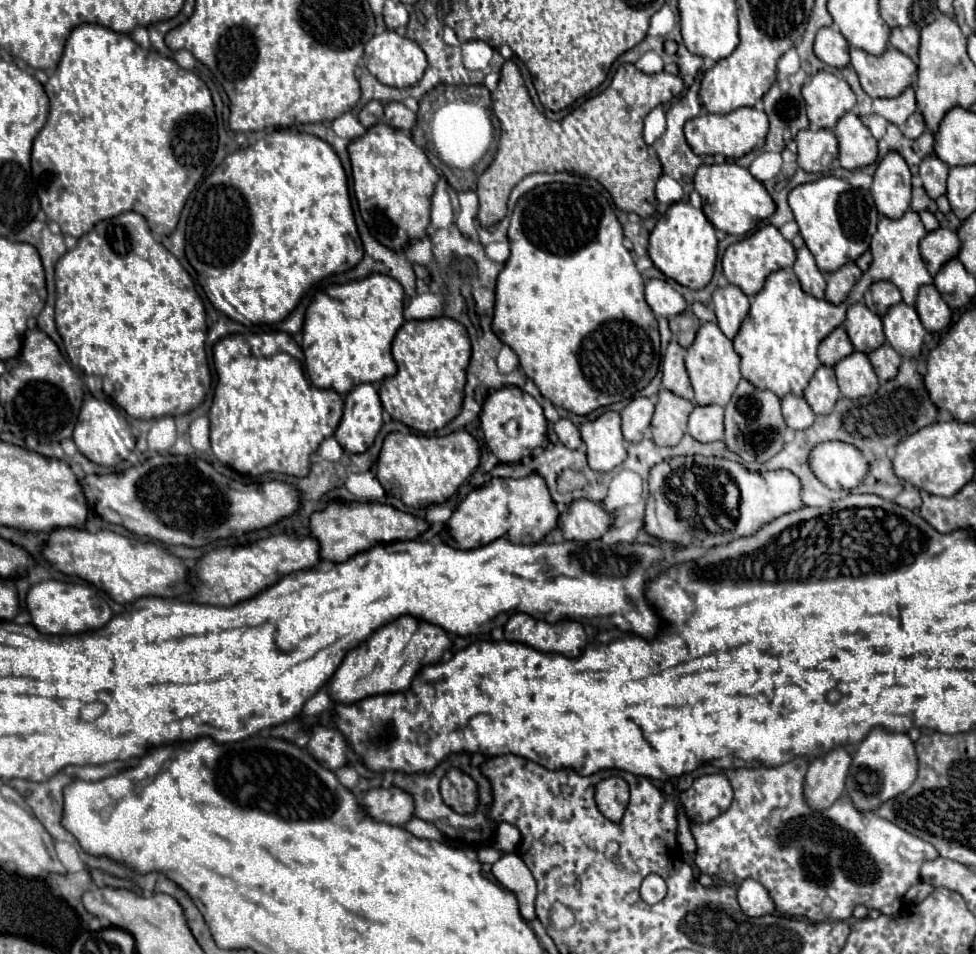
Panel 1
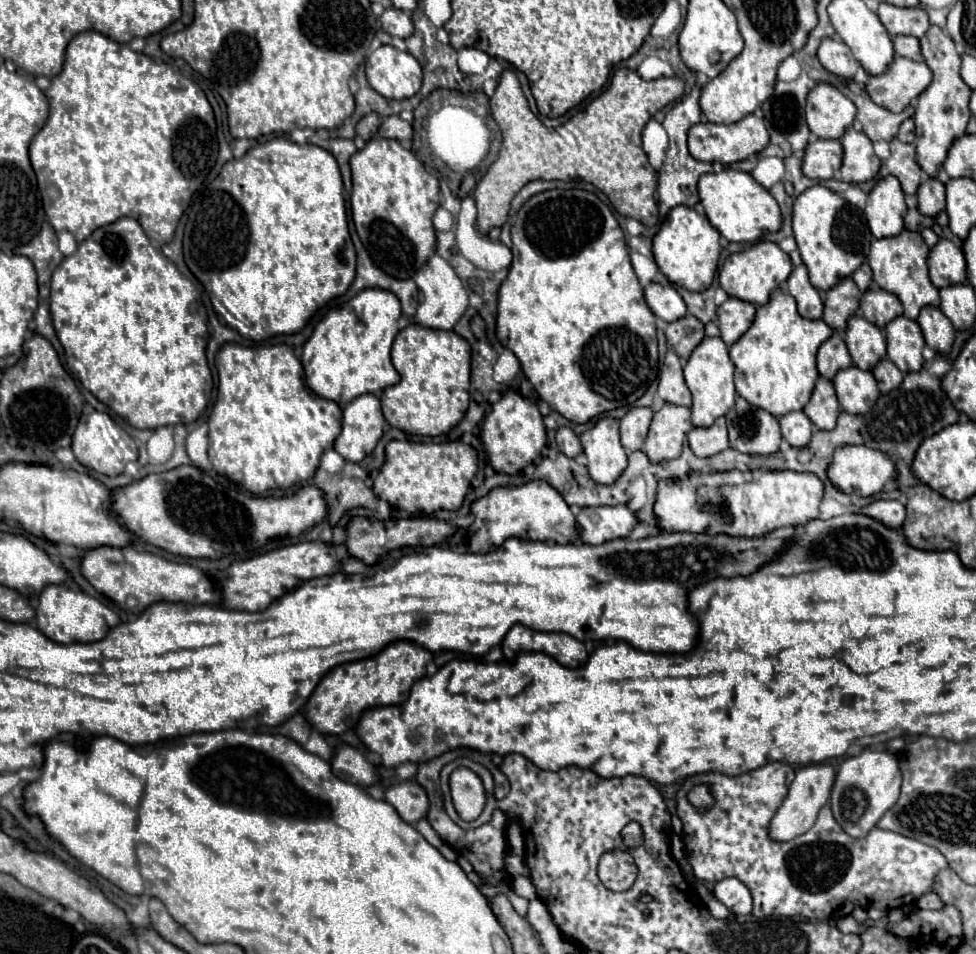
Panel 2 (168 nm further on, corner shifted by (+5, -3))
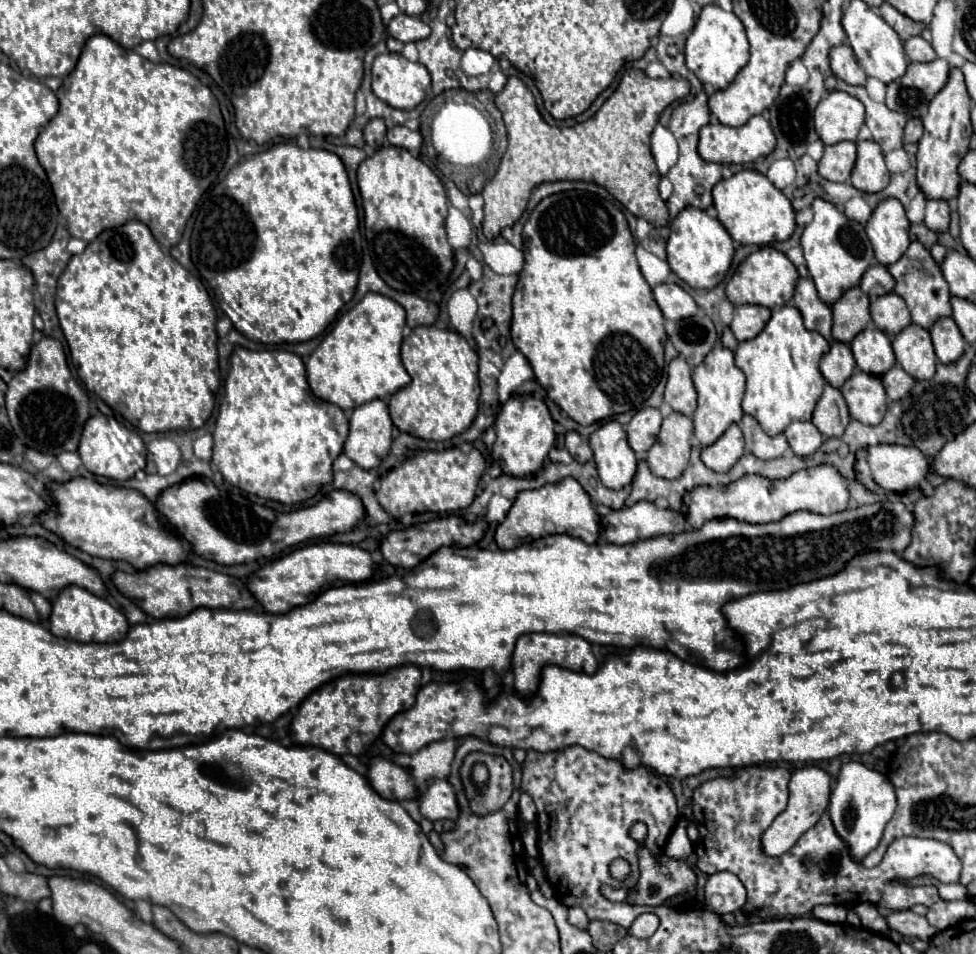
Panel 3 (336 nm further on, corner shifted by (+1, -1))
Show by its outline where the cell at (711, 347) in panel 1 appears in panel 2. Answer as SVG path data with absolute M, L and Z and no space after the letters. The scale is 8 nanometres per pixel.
M705 336L701 344L691 352L685 368L685 382L693 394L691 422L693 426L711 426L715 418L723 416L735 404L735 386L733 386L733 364L727 354L727 346L721 338Z

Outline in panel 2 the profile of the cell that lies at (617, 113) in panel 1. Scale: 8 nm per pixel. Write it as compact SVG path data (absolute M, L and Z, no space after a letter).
M511 68L503 70L497 90L490 98L490 114L493 120L499 124L503 132L503 142L497 160L489 166L487 174L479 180L473 198L477 202L477 228L483 236L489 234L493 226L503 226L509 214L509 204L513 196L531 180L569 180L569 178L581 178L595 188L599 188L613 204L613 208L621 216L631 216L639 220L645 226L655 226L657 224L657 202L655 202L655 190L657 190L657 170L647 160L647 154L643 152L641 146L641 130L647 124L647 120L667 106L669 102L677 100L683 94L683 80L677 76L671 78L657 78L657 80L643 80L637 72L629 68L619 68L613 78L609 88L593 98L585 110L577 112L571 120L556 128L548 128L539 122L539 118L529 110L527 98L521 90L521 84Z

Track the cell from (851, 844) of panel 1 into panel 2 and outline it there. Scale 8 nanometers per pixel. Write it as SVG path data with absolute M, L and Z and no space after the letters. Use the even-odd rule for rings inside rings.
M769 762L757 770L745 772L741 776L727 776L719 772L705 772L691 776L683 782L677 792L677 816L683 822L683 844L687 850L689 864L695 870L699 880L719 882L723 878L735 876L739 878L753 894L753 916L803 916L809 920L839 920L849 916L855 906L859 908L877 908L889 910L901 904L909 904L917 900L923 892L931 890L933 876L947 866L945 856L907 836L901 836L891 830L873 828L863 838L849 836L833 818L831 808L823 808L819 812L813 828L791 842L775 842L769 838L769 822L775 816L775 808L783 804L787 796L787 788L795 778L795 770L787 762ZM689 782L713 782L713 794L717 796L717 804L707 812L697 812L689 806L687 792Z

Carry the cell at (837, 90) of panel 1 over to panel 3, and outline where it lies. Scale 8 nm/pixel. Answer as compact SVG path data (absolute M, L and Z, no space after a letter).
M829 92L815 110L815 130L827 146L843 140L855 142L863 120L863 104L847 92Z

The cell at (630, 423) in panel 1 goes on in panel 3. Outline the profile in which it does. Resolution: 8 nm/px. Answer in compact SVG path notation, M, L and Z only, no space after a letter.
M643 408L627 424L629 446L639 456L643 456L655 444L659 428L661 428L661 422L663 422L663 416L661 416L661 412L657 408Z

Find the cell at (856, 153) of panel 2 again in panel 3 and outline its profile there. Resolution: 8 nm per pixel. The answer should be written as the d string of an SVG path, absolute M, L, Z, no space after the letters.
M857 142L857 162L851 172L851 182L859 192L875 194L887 188L889 170L877 142Z

